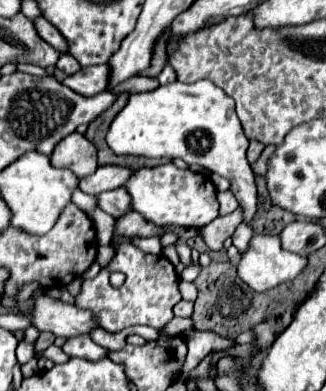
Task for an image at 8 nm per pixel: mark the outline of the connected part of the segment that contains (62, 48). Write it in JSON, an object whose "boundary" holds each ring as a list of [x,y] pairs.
{"boundary":[[[38,17],[38,19],[34,19],[34,23],[36,23],[36,31],[40,31],[40,37],[42,37],[44,41],[48,41],[56,51],[68,53],[68,43],[66,43],[66,39],[62,37],[62,33],[60,33],[52,23],[48,23],[48,19]]]}

